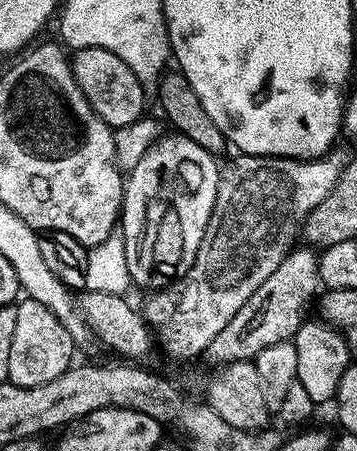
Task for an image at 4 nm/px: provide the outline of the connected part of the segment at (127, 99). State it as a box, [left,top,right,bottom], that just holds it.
[69,46,147,130]

